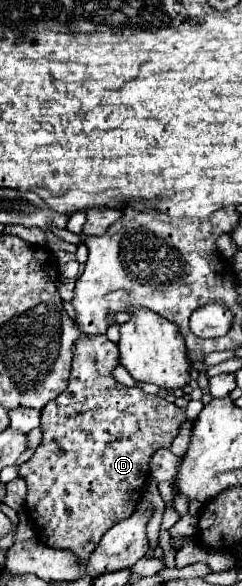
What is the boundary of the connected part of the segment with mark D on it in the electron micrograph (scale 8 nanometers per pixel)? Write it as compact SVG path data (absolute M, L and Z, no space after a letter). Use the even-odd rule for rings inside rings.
M86 336L86 338L80 338L80 342L76 342L76 348L74 348L74 364L72 364L72 372L70 372L70 384L68 388L54 400L54 402L48 402L44 406L44 410L40 412L40 428L44 432L44 438L42 438L42 444L36 448L34 456L20 464L18 466L18 476L26 482L28 486L28 494L26 494L26 510L28 510L28 516L30 520L36 524L36 534L40 536L40 540L50 546L50 548L64 548L64 550L72 550L80 560L86 560L94 548L98 546L98 542L102 540L102 536L120 520L124 518L130 518L136 510L136 504L140 502L142 498L142 490L146 486L146 480L148 480L148 462L150 462L150 456L158 450L158 448L170 448L172 440L178 436L178 430L182 426L182 422L186 420L186 414L184 414L184 408L176 408L176 404L170 404L166 402L164 398L158 398L158 396L152 396L152 394L144 394L140 388L128 388L128 386L122 386L118 384L114 378L112 378L112 370L118 366L118 346L114 342L110 342L106 336Z

